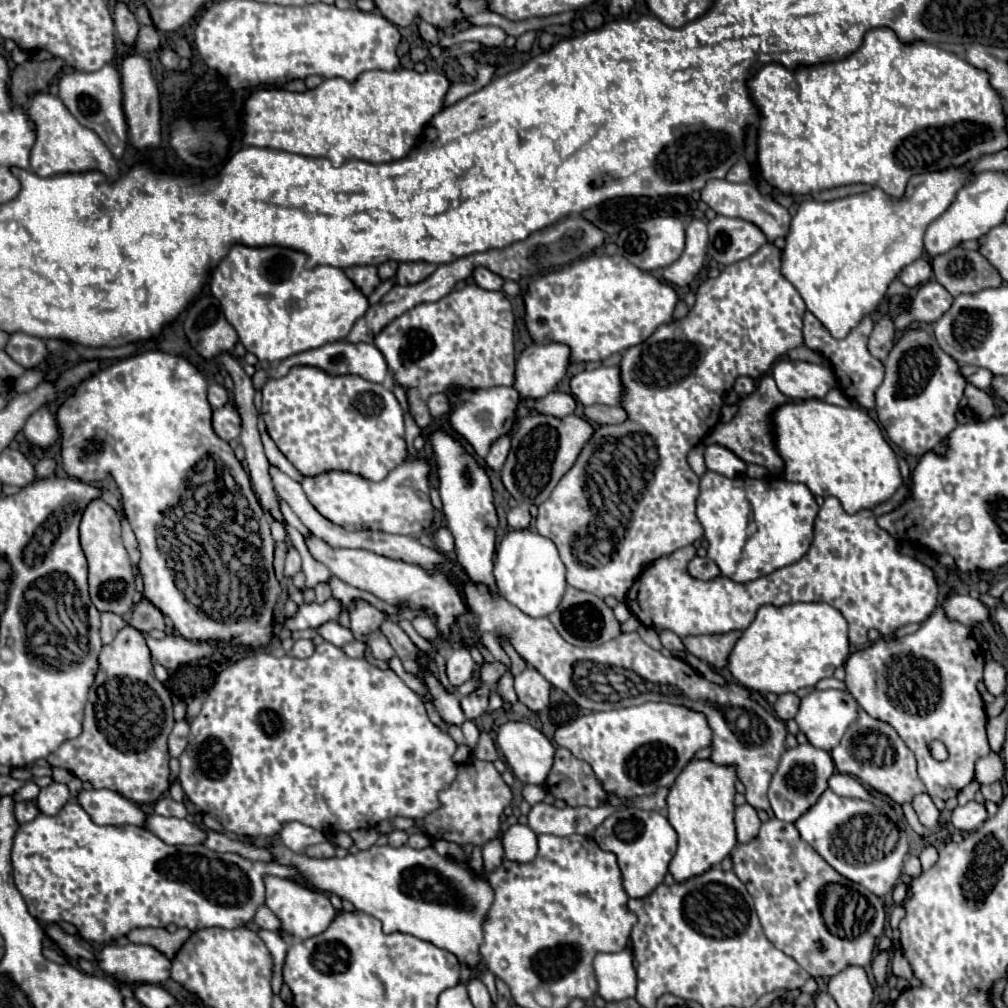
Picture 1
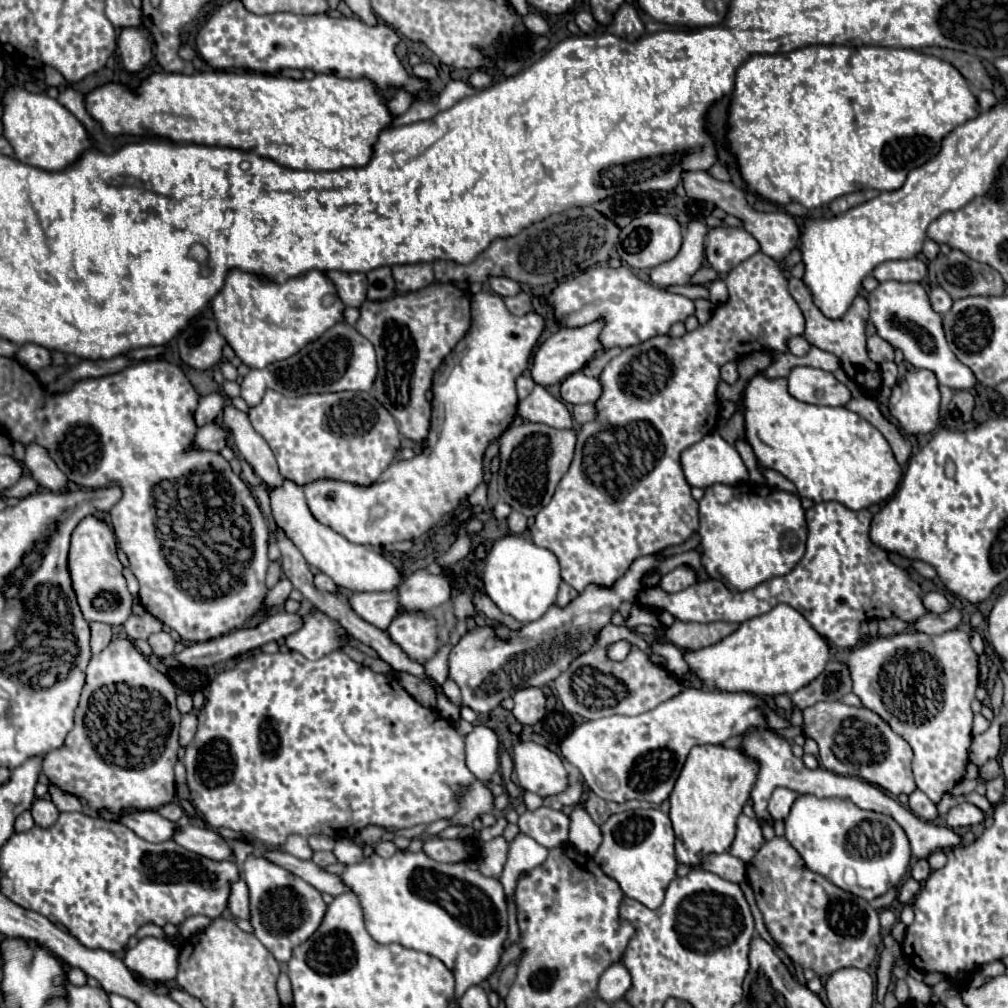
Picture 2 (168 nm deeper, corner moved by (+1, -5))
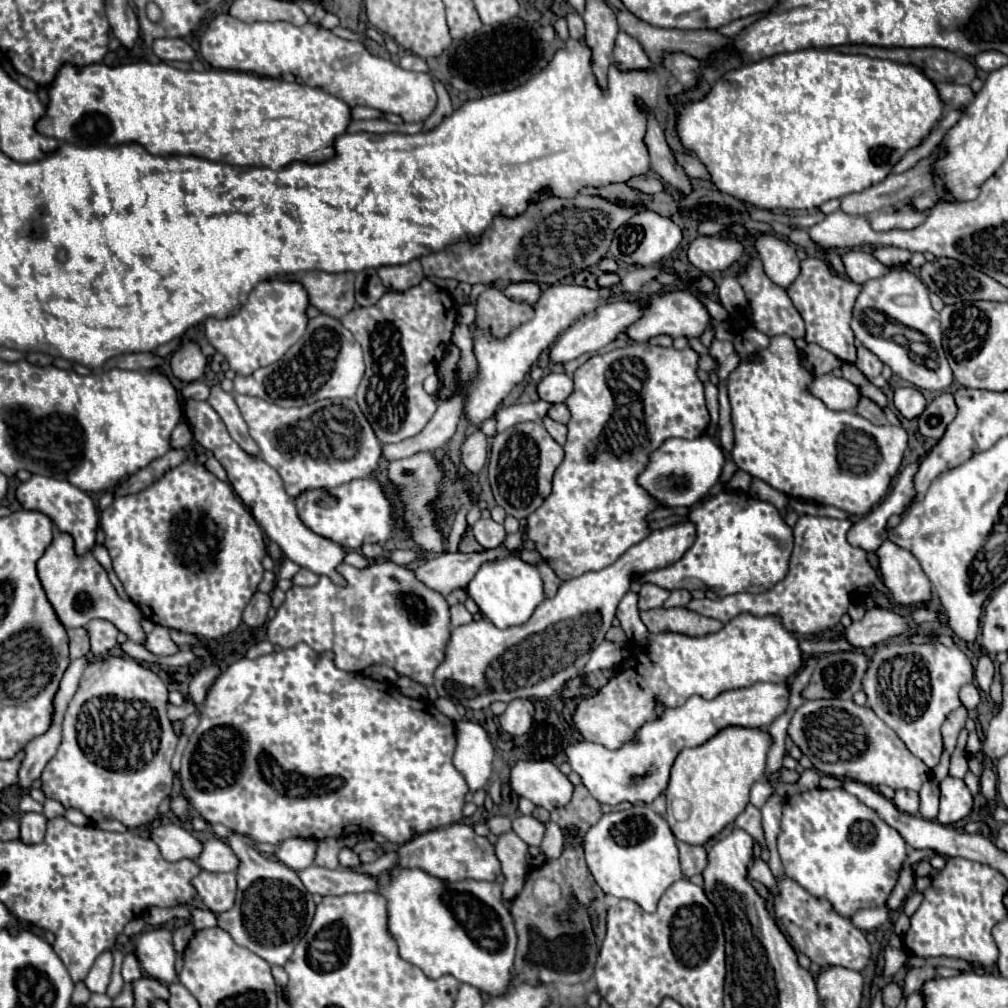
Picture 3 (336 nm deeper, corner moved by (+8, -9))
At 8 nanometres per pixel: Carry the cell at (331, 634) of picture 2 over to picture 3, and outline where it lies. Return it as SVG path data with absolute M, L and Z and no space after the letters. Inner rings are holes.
M388 560L376 562L364 570L346 564L340 566L340 574L348 580L344 588L332 584L328 576L320 576L320 582L310 588L292 586L286 592L286 602L278 608L266 628L266 640L280 648L292 648L304 642L316 652L332 650L336 654L336 666L342 670L364 672L372 664L386 664L424 686L432 684L432 674L440 664L440 658L444 658L444 646L448 644L450 634L450 608L446 598L428 590L422 582L416 582L412 570Z

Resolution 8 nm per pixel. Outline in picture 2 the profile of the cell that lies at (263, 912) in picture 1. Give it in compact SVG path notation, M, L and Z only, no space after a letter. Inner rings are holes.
M237 860L239 864L239 880L231 882L231 894L229 894L229 902L227 908L235 918L245 918L249 920L249 898L247 898L247 884L241 880L241 860Z

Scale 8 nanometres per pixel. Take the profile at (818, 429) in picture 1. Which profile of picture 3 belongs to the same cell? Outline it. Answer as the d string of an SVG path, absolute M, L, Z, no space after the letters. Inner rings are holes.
M788 336L772 338L770 346L760 352L760 362L742 360L740 366L728 376L734 426L732 458L740 470L764 480L788 496L814 500L824 506L830 504L854 516L868 514L886 494L892 476L898 472L908 436L902 426L874 426L856 412L834 412L826 408L824 402L806 392L810 380L812 374L800 366L800 352Z

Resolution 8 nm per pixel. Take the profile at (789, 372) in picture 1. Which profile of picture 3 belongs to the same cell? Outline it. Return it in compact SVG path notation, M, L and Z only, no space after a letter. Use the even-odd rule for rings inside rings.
M832 374L816 376L808 384L808 392L820 398L830 410L854 410L860 400L858 388L844 378L836 378Z

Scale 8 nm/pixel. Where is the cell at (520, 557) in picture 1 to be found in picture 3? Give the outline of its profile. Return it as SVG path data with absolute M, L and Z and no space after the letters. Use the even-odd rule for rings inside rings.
M518 554L484 562L466 590L478 604L480 612L500 628L524 624L532 616L532 610L544 600L544 582L540 570L530 562L524 562Z

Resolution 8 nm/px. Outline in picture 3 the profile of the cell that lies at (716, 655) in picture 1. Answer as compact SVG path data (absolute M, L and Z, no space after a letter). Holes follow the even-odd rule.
M684 608L644 610L640 612L640 618L652 634L676 632L676 634L686 634L686 636L706 636L706 634L718 632L724 626L720 620L704 618Z

